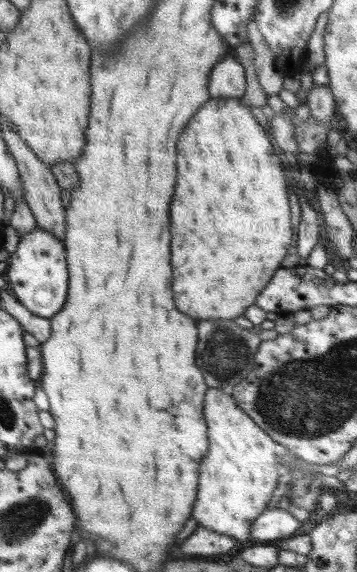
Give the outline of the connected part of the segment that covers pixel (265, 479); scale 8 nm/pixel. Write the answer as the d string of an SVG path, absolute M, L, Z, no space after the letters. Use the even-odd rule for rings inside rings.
M208 388L204 399L203 415L207 424L209 448L207 454L200 460L198 491L193 505L192 518L201 528L223 533L240 543L249 541L251 523L263 511L271 500L278 486L280 476L276 455L278 445L271 436L263 431L235 402L235 398L226 393L223 388Z

